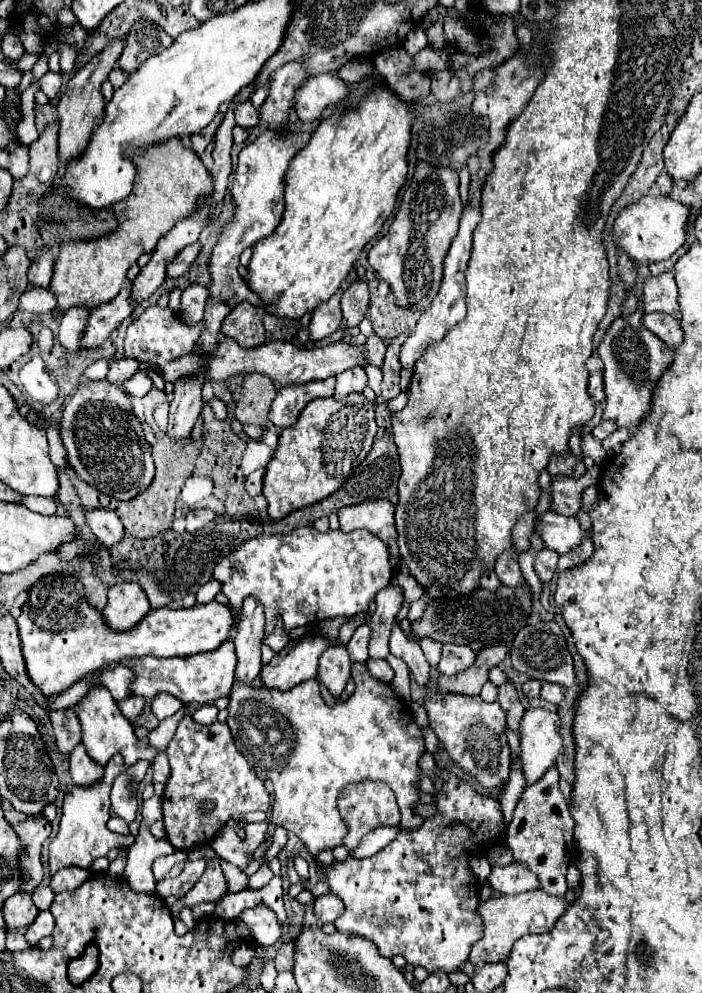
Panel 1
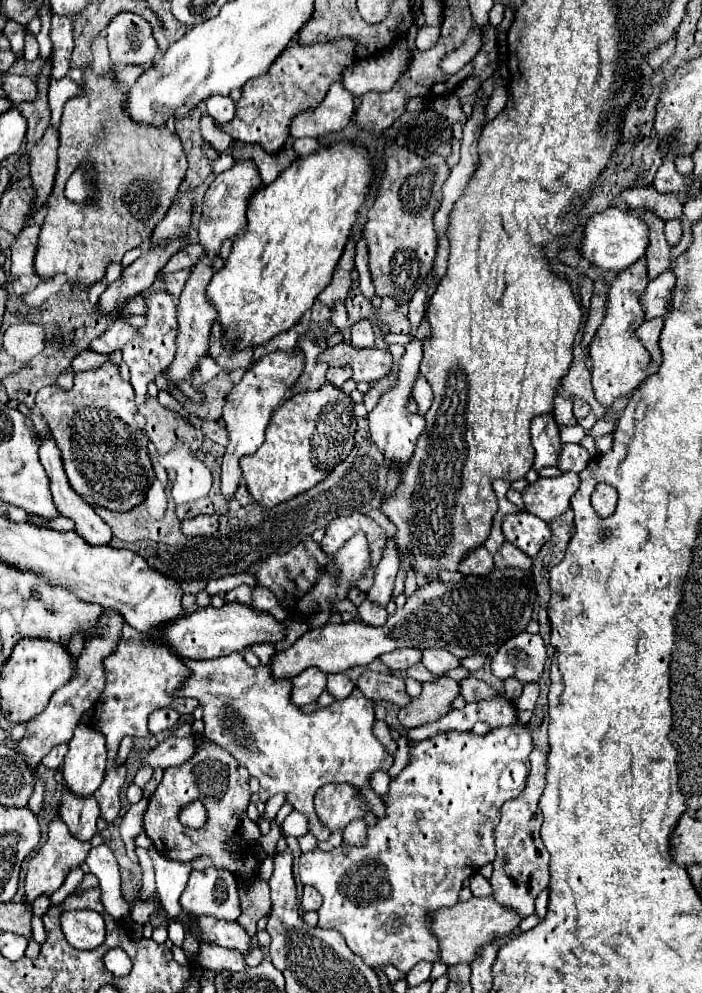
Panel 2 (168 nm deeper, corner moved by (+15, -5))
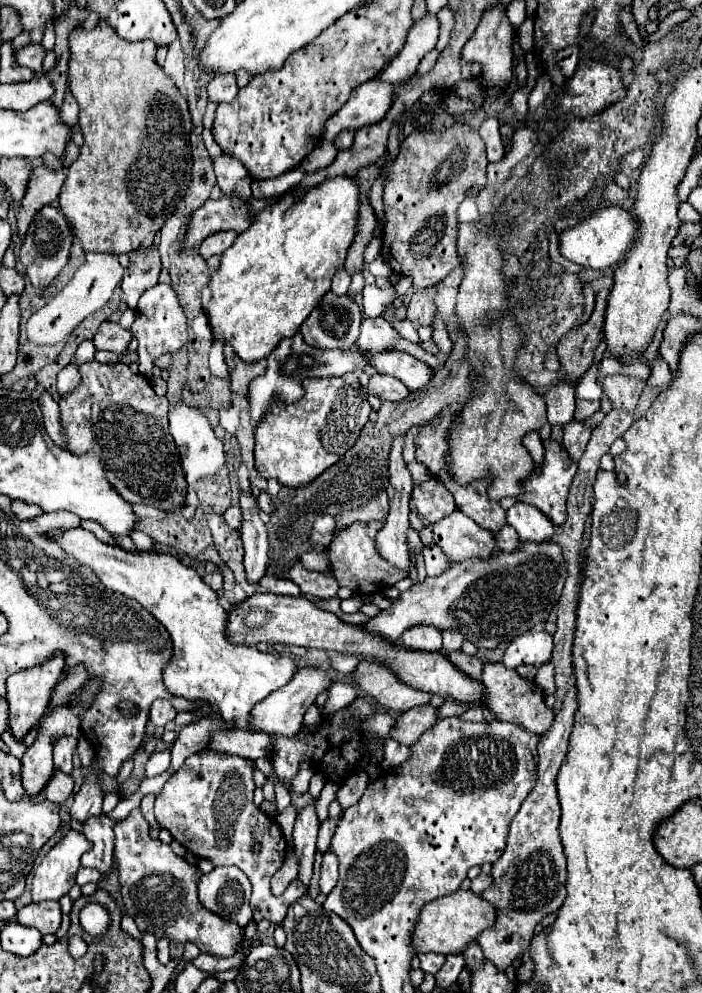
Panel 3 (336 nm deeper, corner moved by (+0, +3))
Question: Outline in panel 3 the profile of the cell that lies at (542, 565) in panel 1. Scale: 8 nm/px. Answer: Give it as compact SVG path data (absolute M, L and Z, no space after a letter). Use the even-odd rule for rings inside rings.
M503 526L497 534L495 534L495 542L497 542L497 548L501 552L513 552L517 546L519 546L519 536L515 532L515 528L511 526Z

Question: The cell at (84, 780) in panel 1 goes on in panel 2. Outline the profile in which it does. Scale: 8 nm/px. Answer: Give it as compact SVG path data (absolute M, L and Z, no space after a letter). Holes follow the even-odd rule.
M58 768L54 772L56 782L62 786L62 804L60 804L60 816L64 818L64 822L68 824L70 832L80 838L80 840L90 840L96 834L96 820L100 818L100 808L98 802L94 800L94 796L88 798L76 798L76 794L72 794L68 790L68 786L64 786L64 774Z

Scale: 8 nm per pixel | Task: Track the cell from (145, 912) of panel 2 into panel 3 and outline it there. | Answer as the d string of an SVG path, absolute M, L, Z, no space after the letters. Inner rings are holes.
M135 808L115 828L115 862L119 864L119 884L125 904L125 914L133 916L141 934L151 932L157 940L169 938L173 944L193 942L201 952L211 956L233 956L237 944L243 940L243 928L235 922L223 920L201 906L197 898L197 884L201 872L197 866L187 866L183 856L177 856L169 844L149 836L149 822L141 810Z

